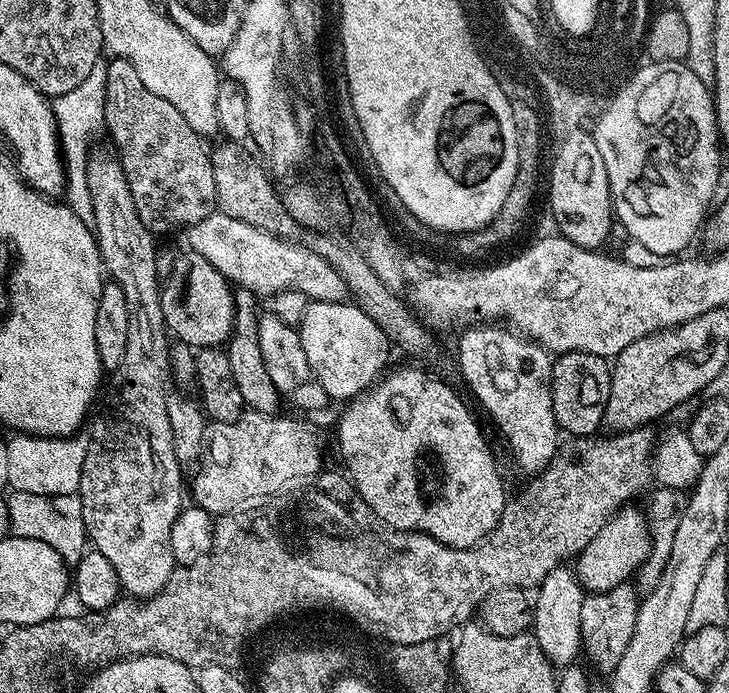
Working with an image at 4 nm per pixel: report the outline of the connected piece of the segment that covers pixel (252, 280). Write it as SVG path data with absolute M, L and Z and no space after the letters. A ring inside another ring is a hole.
M215 211L212 215L202 218L202 222L191 224L186 229L186 236L188 236L187 247L191 251L202 254L202 258L206 258L206 262L210 262L210 266L214 266L214 270L218 270L233 285L250 290L257 297L271 298L279 292L298 290L306 294L309 301L344 302L349 299L348 284L339 277L335 267L330 266L325 258L320 258L318 254L312 253L310 249L291 239L274 237L273 234L258 230L257 227L250 226L247 222L227 217L220 211Z

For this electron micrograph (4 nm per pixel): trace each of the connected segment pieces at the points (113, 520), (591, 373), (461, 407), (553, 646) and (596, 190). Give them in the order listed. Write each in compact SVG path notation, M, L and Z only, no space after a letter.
M98 150L93 151L86 178L90 202L93 203L94 235L104 271L118 286L122 286L122 294L126 297L128 340L122 363L118 370L110 373L112 385L109 388L107 385L103 397L104 409L96 421L91 421L92 438L87 441L78 495L82 506L82 522L91 547L100 552L110 566L114 566L120 587L129 597L147 598L158 594L162 586L166 586L173 568L177 567L170 550L170 530L174 530L174 518L178 518L181 508L185 507L186 484L180 481L182 466L174 454L174 433L170 430L170 414L166 414L172 366L169 356L170 333L162 318L162 275L155 265L157 237L146 226L142 226L142 218L138 218L138 210L134 210L130 182L126 182L119 159L109 156Z
M562 352L552 361L552 401L554 418L569 437L592 438L604 424L606 402L612 389L609 361L598 354Z
M412 366L416 368L400 368L397 372L389 371L387 375L383 377L379 382L372 385L367 391L360 393L355 399L347 401L343 405L344 413L340 416L340 425L336 428L336 440L340 443L340 456L342 459L348 463L348 476L352 479L352 484L356 487L356 492L361 496L359 499L362 501L363 507L371 510L372 513L376 515L377 520L380 521L381 524L388 524L391 528L396 528L399 532L424 532L425 535L430 538L434 538L438 542L442 542L446 546L450 546L451 548L473 548L475 544L479 544L481 540L484 539L485 536L489 536L494 530L494 526L500 520L500 515L502 514L502 510L504 509L504 505L506 503L506 495L504 496L504 480L500 477L500 472L496 469L496 460L492 457L492 448L488 445L488 440L484 437L484 432L480 429L480 424L478 421L472 417L472 412L470 409L464 405L463 400L456 394L455 390L451 388L450 385L447 384L444 380L439 380L436 376L431 376L428 371L420 366Z
M568 566L550 570L550 574L546 574L544 581L535 589L531 631L536 637L538 646L542 646L542 654L546 654L548 661L557 669L563 670L569 664L577 663L576 655L579 652L581 655L580 623L585 595L584 585L580 583L575 571Z
M576 132L568 138L560 155L551 161L552 177L548 180L548 200L560 227L559 235L589 250L599 249L600 243L611 234L612 224L614 228L612 191L606 171L601 168L601 159L592 140Z

